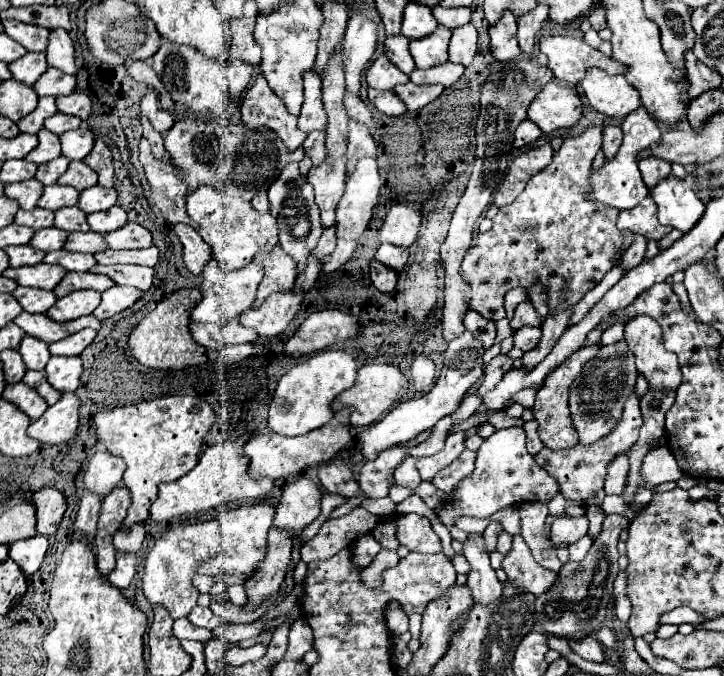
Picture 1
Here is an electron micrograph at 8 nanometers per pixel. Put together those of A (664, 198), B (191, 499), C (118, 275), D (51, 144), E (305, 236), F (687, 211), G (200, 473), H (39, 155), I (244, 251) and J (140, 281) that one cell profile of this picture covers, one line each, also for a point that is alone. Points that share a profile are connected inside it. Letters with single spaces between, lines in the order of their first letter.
A F
B G
C J
D H
E
I

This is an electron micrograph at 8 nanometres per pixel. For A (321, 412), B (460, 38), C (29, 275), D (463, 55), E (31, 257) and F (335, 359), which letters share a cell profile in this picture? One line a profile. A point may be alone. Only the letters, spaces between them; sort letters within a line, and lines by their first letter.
A F
B D
C
E

